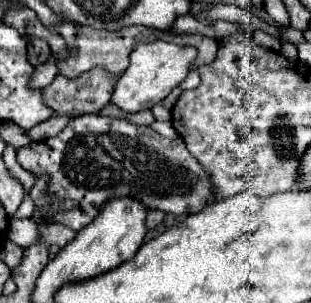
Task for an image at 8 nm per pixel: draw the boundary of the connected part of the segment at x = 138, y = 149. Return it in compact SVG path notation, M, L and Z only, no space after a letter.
M83 115L71 119L59 135L21 147L17 151L17 163L23 169L47 179L45 191L53 201L71 199L77 203L75 209L57 211L51 219L53 223L57 221L73 231L87 225L109 197L137 195L149 209L183 215L201 211L211 195L209 175L187 151L181 137L171 141L149 127L139 127L125 119L103 115Z

